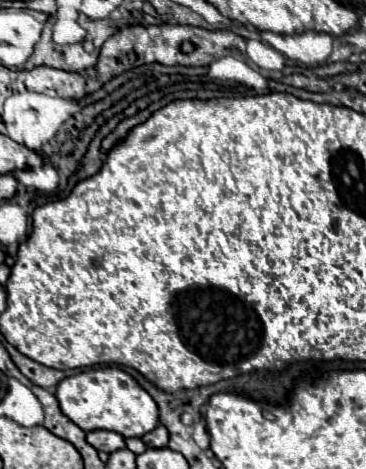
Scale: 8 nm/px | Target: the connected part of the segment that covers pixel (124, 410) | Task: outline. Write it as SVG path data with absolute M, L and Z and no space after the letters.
M120 367L88 369L78 375L66 377L56 387L60 411L74 421L82 431L114 431L124 439L142 437L158 425L158 407L152 397L138 387L138 383Z

